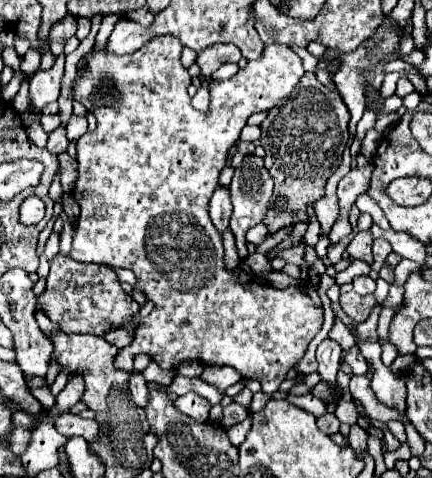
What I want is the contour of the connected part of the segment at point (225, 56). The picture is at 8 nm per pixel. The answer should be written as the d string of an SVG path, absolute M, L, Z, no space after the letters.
M224 43L224 45L208 47L202 53L198 53L196 65L202 69L204 77L210 77L220 65L224 65L224 63L238 63L240 59L242 59L240 49L236 45Z

